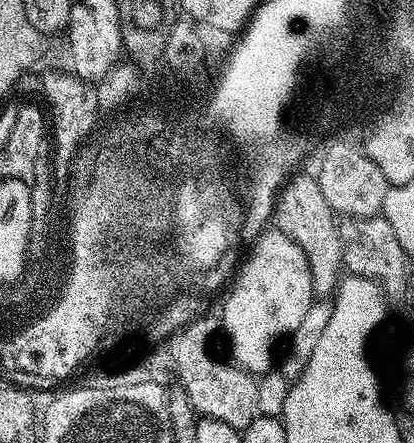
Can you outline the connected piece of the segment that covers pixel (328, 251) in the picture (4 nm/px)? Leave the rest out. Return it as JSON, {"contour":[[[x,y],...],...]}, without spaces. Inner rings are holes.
{"contour":[[[292,176],[279,190],[275,199],[273,225],[289,235],[289,239],[293,239],[293,243],[297,243],[301,251],[305,251],[305,259],[311,272],[312,290],[316,294],[327,295],[341,280],[343,245],[339,239],[337,217],[332,213],[329,203],[325,203],[325,195],[321,195],[318,180],[314,176],[299,176]]]}

